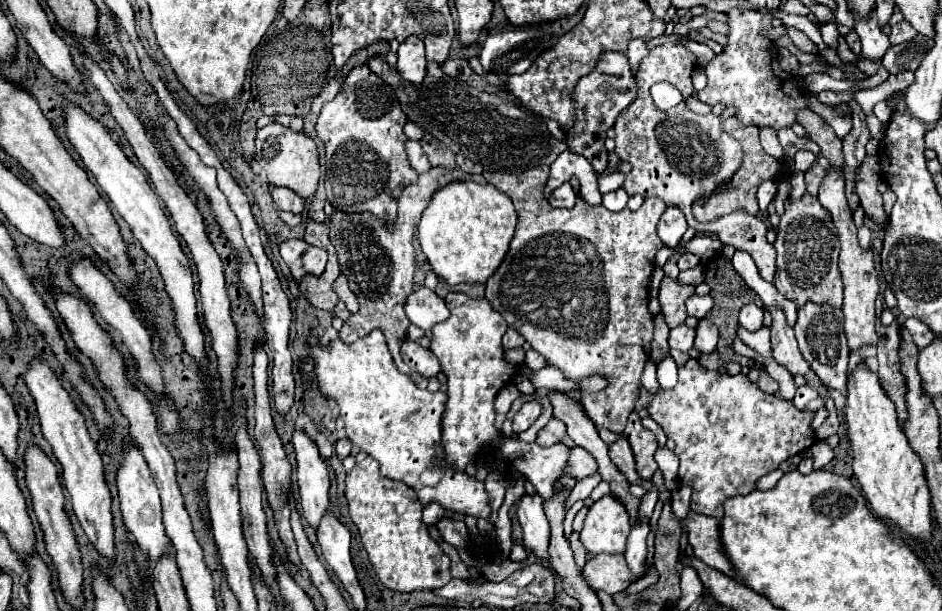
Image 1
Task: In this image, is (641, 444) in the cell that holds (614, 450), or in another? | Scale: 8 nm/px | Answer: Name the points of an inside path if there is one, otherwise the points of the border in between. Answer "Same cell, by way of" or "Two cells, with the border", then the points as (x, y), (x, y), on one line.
Two cells, with the border (622, 436), (625, 437), (625, 439), (627, 439), (627, 441), (631, 444), (631, 449), (633, 450), (635, 456), (636, 468), (639, 477), (651, 480)

